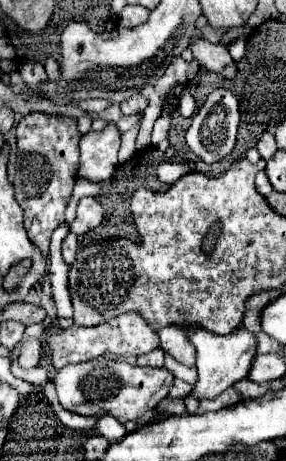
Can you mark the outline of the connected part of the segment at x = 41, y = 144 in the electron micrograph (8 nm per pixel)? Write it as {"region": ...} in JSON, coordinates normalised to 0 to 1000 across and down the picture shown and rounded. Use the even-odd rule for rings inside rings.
{"region":[[[98,245],[56,275],[56,436],[84,453],[84,492],[98,518],[140,540],[154,557],[168,553],[182,501],[224,484],[224,453],[266,397],[280,297],[287,293],[266,275],[266,258],[210,245]]]}

